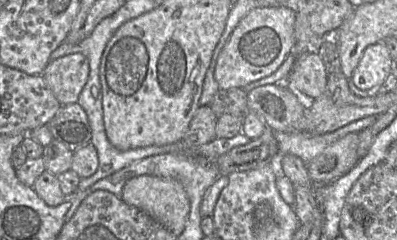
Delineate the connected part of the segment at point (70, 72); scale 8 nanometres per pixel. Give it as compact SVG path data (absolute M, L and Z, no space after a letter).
M74 53L49 61L42 76L61 105L76 103L89 76L89 60Z

